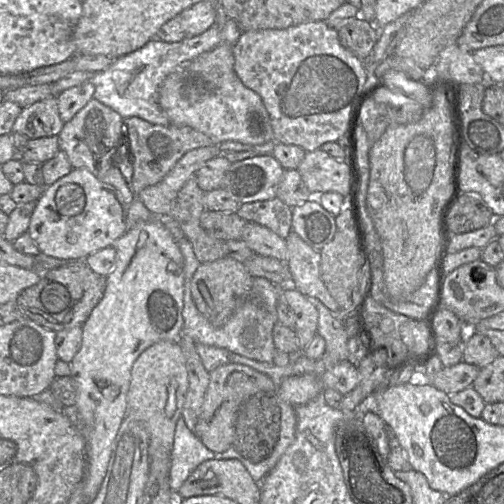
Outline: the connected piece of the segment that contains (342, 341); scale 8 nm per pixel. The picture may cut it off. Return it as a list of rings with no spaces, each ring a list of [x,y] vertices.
[[[309,298],[318,310],[317,333],[325,340],[323,359],[330,365],[335,365],[348,358],[349,336],[342,327],[339,317],[328,310],[319,300]]]

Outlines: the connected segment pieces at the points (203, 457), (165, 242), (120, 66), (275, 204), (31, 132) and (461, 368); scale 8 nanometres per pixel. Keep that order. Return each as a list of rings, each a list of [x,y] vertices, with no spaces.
[[[180,417],[170,453],[169,486],[174,495],[199,464],[213,458],[216,453],[207,449]]]
[[[154,219],[152,221],[139,223],[134,227],[127,230],[113,245],[116,250],[116,261],[114,268],[106,277],[106,289],[102,300],[93,309],[88,319],[82,326],[82,344],[74,356],[71,363],[71,377],[76,382],[77,396],[75,406],[79,415],[79,425],[84,433],[86,440],[86,475],[83,478],[84,481],[84,495],[88,502],[92,501],[97,495],[103,479],[105,477],[109,459],[111,456],[112,444],[115,440],[120,425],[127,414],[127,395],[131,381],[131,370],[133,363],[139,357],[139,355],[151,345],[163,341],[178,341],[182,335],[183,329],[183,317],[182,310],[184,306],[184,280],[185,280],[185,260],[177,244],[177,240],[173,237],[169,228],[160,219]]]
[[[228,19],[222,28],[214,24],[202,34],[186,36],[181,42],[167,43],[154,38],[140,49],[115,59],[104,71],[93,74],[93,99],[110,107],[124,119],[138,117],[154,125],[168,126],[170,120],[158,103],[159,88],[164,79],[176,68],[185,67],[185,64],[221,43],[233,46],[241,33],[237,21]]]
[[[279,198],[241,204],[237,215],[247,222],[267,227],[285,240],[292,231],[292,208]]]
[[[51,96],[22,109],[12,133],[19,133],[29,139],[58,136],[64,122],[59,116],[56,96]]]
[[[463,361],[451,366],[443,367],[430,384],[445,394],[453,394],[471,387],[479,373],[479,367]]]

